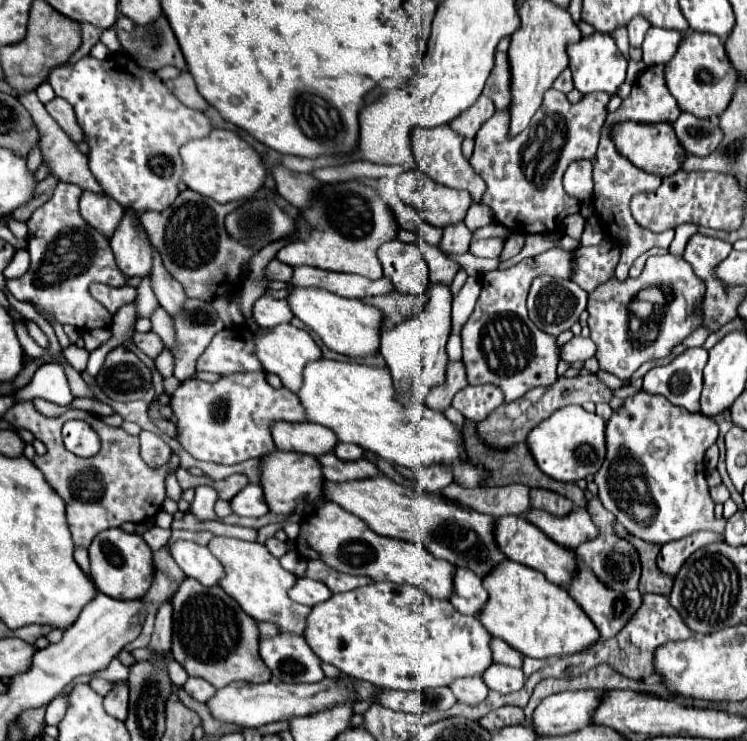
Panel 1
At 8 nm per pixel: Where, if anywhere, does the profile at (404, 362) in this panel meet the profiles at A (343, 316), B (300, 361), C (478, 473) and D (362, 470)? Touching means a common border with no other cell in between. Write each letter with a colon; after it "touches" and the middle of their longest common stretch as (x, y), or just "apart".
A: touches (379, 341)
B: apart
C: touches (391, 377)
D: apart

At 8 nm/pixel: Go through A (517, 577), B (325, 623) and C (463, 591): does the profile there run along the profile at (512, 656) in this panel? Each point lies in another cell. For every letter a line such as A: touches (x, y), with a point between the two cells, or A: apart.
A: touches (508, 644)
B: touches (490, 649)
C: apart

